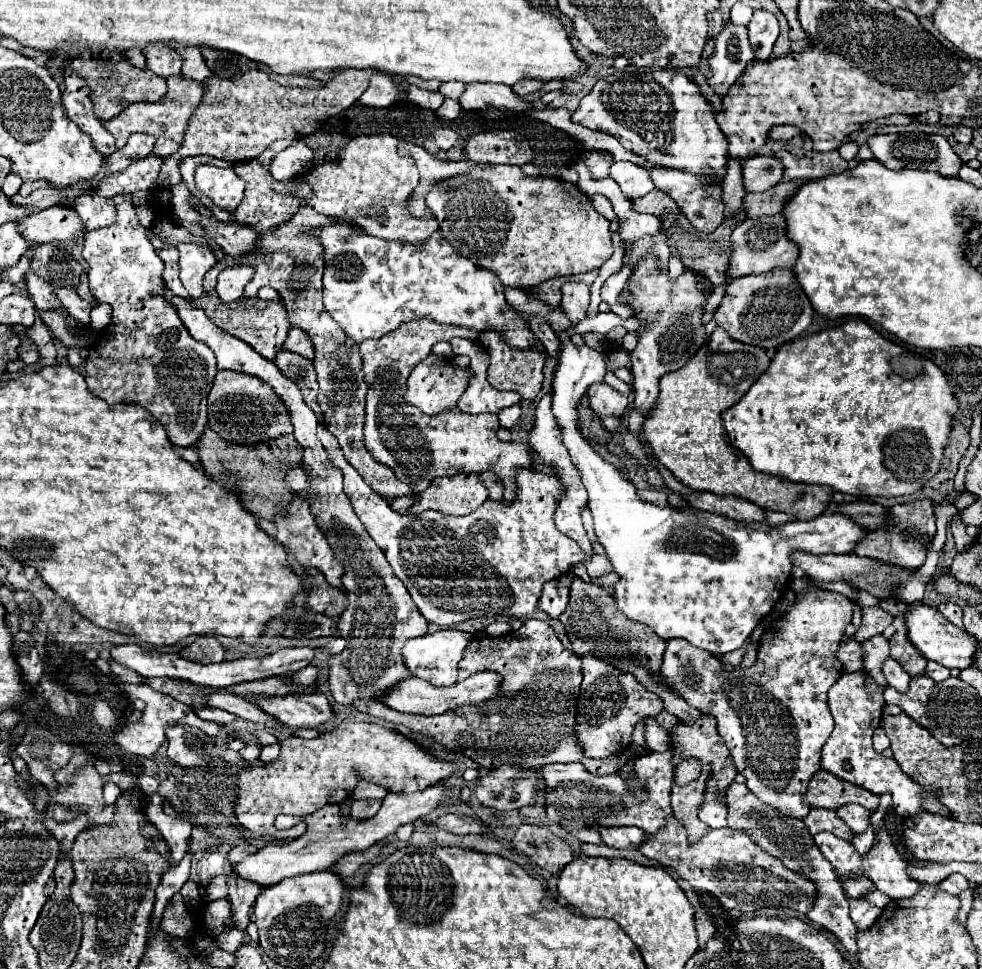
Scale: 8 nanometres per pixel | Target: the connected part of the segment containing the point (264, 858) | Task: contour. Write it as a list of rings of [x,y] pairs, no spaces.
[[[432,785],[432,787],[428,787],[428,789],[424,789],[424,791],[418,791],[418,793],[388,793],[386,795],[386,799],[382,801],[382,807],[380,807],[380,811],[376,813],[376,817],[372,817],[372,819],[368,819],[368,821],[354,821],[352,817],[348,817],[348,823],[344,825],[342,823],[342,819],[340,819],[340,813],[338,813],[338,805],[326,805],[326,807],[322,807],[322,809],[318,809],[316,813],[312,813],[310,817],[306,817],[304,821],[308,821],[308,831],[300,837],[300,839],[294,839],[294,841],[284,841],[284,843],[272,843],[272,845],[266,845],[264,849],[260,849],[258,851],[258,848],[256,847],[256,851],[254,853],[250,853],[250,857],[247,857],[249,855],[246,855],[246,859],[242,859],[238,865],[232,865],[232,861],[229,860],[232,870],[230,875],[232,873],[238,873],[238,877],[242,877],[242,879],[246,879],[246,881],[252,881],[252,883],[258,883],[258,885],[262,885],[262,887],[268,887],[268,885],[276,885],[276,883],[280,883],[282,879],[286,879],[286,877],[294,877],[294,875],[302,875],[302,873],[314,873],[314,871],[328,871],[330,867],[334,867],[336,865],[336,861],[344,855],[344,853],[348,853],[348,851],[352,851],[352,849],[356,849],[356,851],[364,851],[364,849],[368,849],[370,845],[374,845],[376,841],[382,841],[382,839],[386,839],[388,835],[392,835],[400,825],[404,825],[404,823],[412,823],[412,821],[416,821],[416,819],[420,819],[422,815],[426,815],[426,813],[430,813],[432,809],[436,809],[436,805],[438,805],[438,801],[440,801],[440,795],[442,795],[442,787],[440,785]]]

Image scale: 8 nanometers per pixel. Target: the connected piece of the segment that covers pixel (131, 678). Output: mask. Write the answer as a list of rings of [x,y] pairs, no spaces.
[[[110,657],[110,669],[114,671],[114,675],[118,675],[123,683],[132,683],[142,681],[143,677],[132,669],[126,669],[124,665],[116,665],[116,661]]]

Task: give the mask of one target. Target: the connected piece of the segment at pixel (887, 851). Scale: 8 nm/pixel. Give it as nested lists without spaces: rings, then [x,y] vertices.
[[[886,829],[874,831],[874,837],[876,837],[878,845],[876,845],[876,841],[874,841],[872,849],[870,849],[868,855],[864,855],[864,857],[860,857],[860,853],[854,849],[851,843],[836,837],[828,831],[818,833],[818,835],[814,837],[814,841],[816,841],[818,849],[822,851],[822,855],[834,865],[834,869],[838,871],[838,875],[840,875],[842,879],[848,879],[848,877],[866,877],[866,879],[870,879],[870,881],[874,883],[877,889],[884,891],[893,901],[912,897],[923,884],[910,879],[910,877],[906,875],[906,859],[896,851],[896,847],[894,847]]]

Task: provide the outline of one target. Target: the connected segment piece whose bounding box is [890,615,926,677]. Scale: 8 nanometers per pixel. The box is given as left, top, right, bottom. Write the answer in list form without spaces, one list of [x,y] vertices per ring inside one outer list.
[[[904,615],[894,617],[894,625],[896,625],[896,635],[890,639],[890,657],[894,657],[906,669],[908,675],[912,677],[924,675],[926,659],[922,657],[922,653],[918,653],[918,649],[914,649],[914,645],[910,645],[910,639],[902,635],[902,631],[906,629]]]

